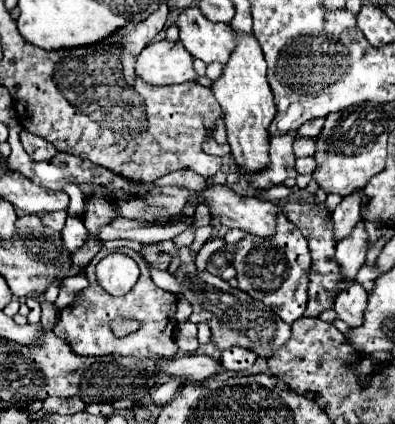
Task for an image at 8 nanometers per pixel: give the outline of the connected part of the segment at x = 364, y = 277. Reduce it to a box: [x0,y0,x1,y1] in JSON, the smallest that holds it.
[355,266,379,292]

